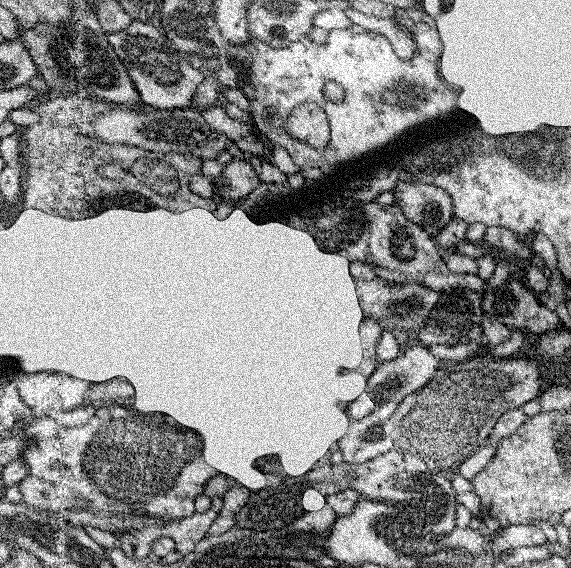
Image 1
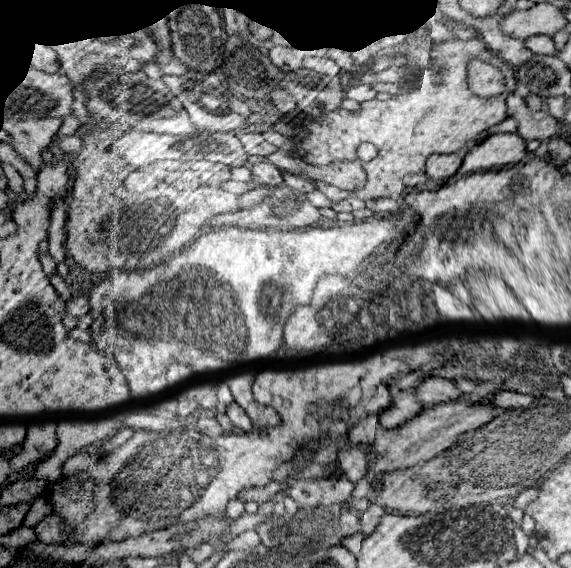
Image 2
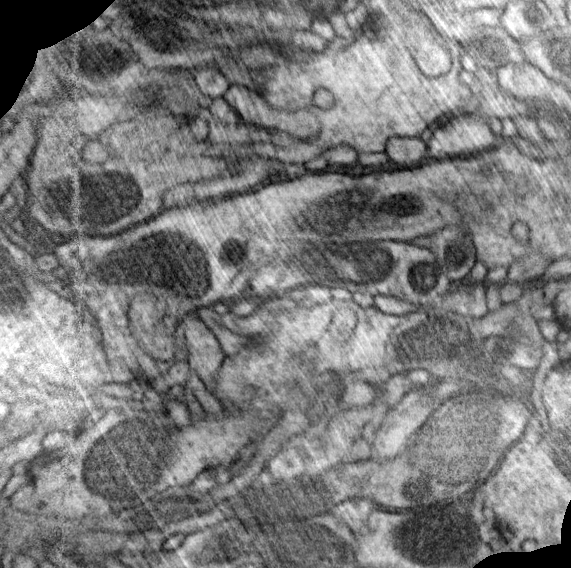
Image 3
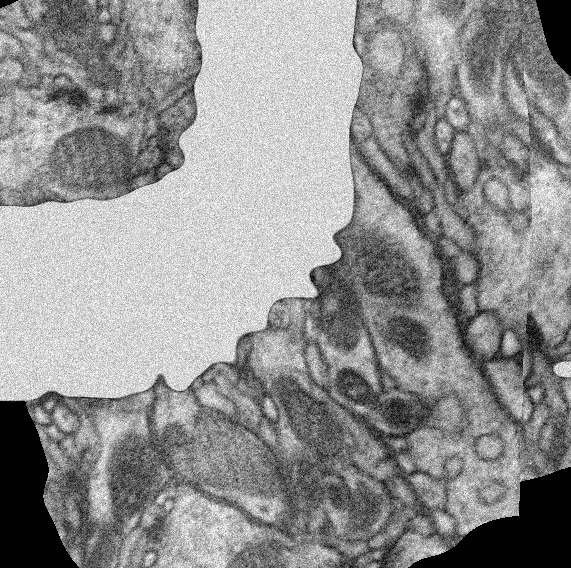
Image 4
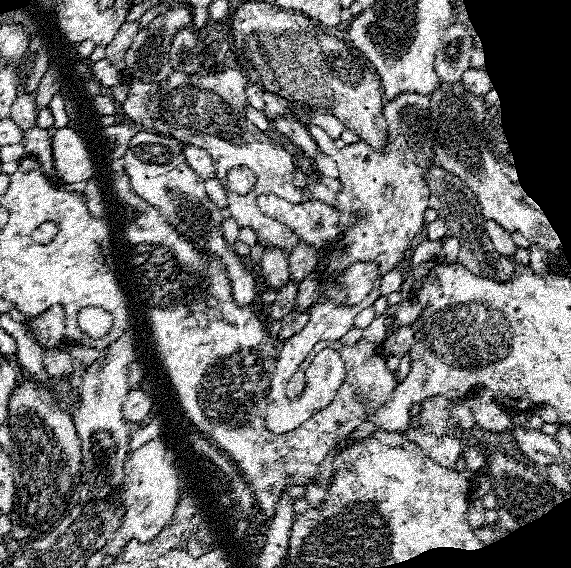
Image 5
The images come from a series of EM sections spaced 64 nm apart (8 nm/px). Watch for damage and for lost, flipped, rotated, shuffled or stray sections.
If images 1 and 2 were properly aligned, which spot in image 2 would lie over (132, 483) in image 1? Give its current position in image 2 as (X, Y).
(168, 498)

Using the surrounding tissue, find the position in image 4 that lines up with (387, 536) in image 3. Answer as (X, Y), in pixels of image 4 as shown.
(124, 424)

